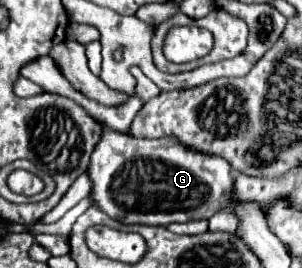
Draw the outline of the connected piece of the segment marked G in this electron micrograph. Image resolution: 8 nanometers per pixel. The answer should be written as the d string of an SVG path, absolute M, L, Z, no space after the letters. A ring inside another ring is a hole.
M104 126L102 140L96 146L88 178L92 182L90 200L92 206L108 214L110 218L122 222L122 224L152 224L152 226L168 226L172 222L190 222L190 220L202 220L210 218L216 210L228 204L230 194L230 176L232 168L222 156L204 154L200 150L184 146L176 138L160 138L160 140L138 140L128 134L116 132L108 126Z

